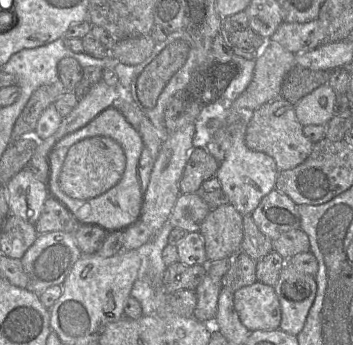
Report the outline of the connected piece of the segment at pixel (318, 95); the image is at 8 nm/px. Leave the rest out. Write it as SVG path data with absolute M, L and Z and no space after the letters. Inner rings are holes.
M328 84L318 87L294 105L297 120L303 126L326 125L334 114L336 100Z

